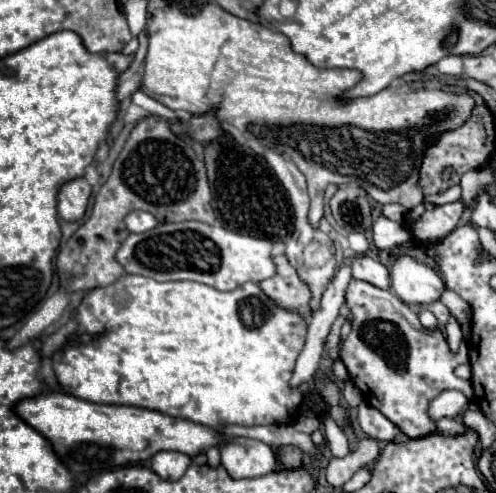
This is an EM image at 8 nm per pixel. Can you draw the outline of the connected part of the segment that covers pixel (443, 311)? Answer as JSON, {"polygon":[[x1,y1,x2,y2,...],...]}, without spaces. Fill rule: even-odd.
{"polygon":[[433,302,433,304,422,304,419,305,419,309,422,310,431,310,435,316,437,316,437,320,441,322,441,324,447,324,447,320,449,320,449,310,447,310,447,306,443,306,441,302]]}

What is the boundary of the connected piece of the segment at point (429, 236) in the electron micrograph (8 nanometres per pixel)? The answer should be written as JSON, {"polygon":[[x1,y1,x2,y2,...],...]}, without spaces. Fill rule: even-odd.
{"polygon":[[461,200,453,204,437,206,431,212,423,212,423,216,411,224,411,232,419,242,439,242,451,230,455,230,465,204]]}

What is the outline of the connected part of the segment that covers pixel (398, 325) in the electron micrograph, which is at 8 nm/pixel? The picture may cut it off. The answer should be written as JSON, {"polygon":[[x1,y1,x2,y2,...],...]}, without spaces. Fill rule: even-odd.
{"polygon":[[351,280,347,286,347,306,353,312,353,330,341,344,341,360,349,370,353,384,363,392,363,400,387,416,409,438,419,438,435,430,427,416,429,402,443,390,455,388,473,392,471,382,459,380,453,370,469,362,467,346,457,354,449,350,441,330,425,330,417,312,391,290,381,290,363,280]]}

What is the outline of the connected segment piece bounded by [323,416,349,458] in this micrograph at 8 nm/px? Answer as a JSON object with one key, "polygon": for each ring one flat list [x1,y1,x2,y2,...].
{"polygon":[[325,416,323,422,325,422,325,436,329,440,329,448,331,448,333,456,335,458,347,456,349,454,349,442,347,442,347,436,343,434,343,430,339,430,335,420,331,420,329,416]]}

